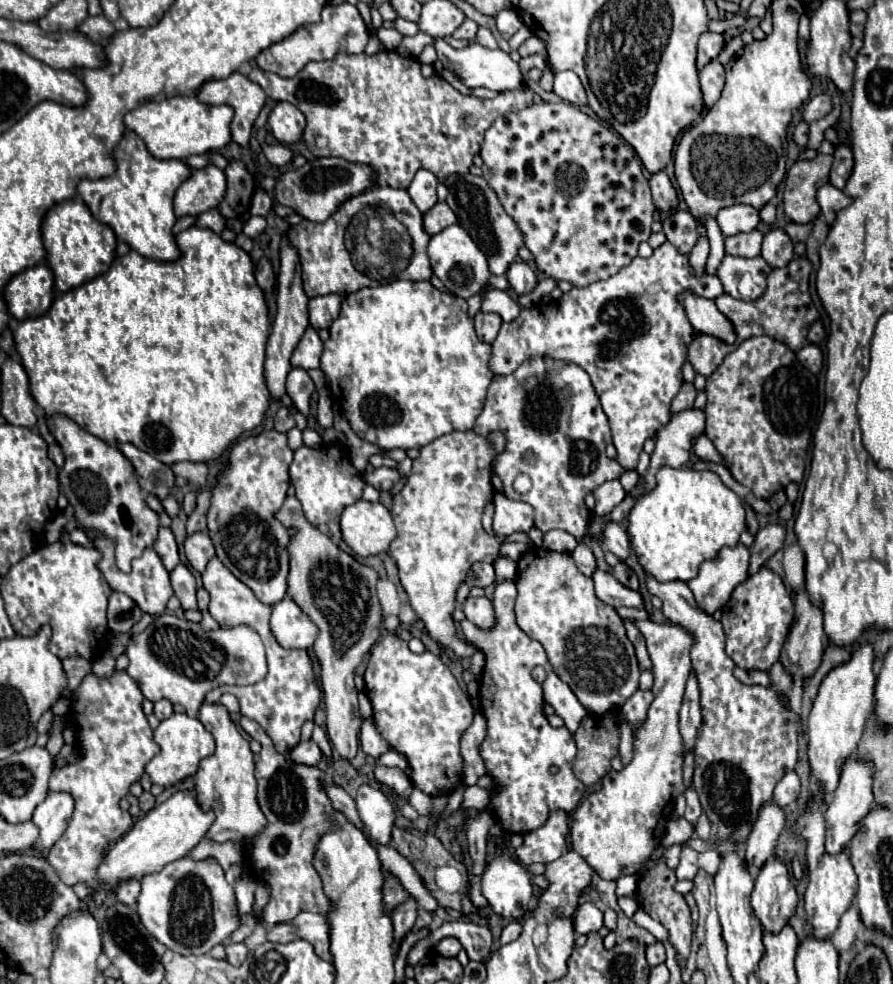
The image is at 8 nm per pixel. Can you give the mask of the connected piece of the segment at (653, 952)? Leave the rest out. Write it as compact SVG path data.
M657 942L653 946L647 946L647 962L649 962L651 968L665 962L665 948L663 948L661 942Z

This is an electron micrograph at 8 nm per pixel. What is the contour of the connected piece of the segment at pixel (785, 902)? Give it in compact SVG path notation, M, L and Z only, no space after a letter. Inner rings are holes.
M771 856L755 878L751 906L763 928L779 932L791 918L797 906L797 892L789 880L787 866L777 856Z

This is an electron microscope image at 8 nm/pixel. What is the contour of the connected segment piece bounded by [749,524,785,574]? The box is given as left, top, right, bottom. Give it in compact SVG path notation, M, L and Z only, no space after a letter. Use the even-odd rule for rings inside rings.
M767 524L757 532L755 542L751 546L749 574L755 574L783 546L783 538L785 538L783 524Z

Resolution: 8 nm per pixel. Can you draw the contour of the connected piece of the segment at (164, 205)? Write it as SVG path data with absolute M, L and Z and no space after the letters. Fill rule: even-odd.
M127 132L113 150L117 172L109 178L81 180L77 190L83 202L91 208L93 216L111 226L115 236L137 250L141 256L171 262L181 258L181 250L173 236L177 216L173 212L173 196L177 188L191 176L191 168L183 160L159 160L155 158L145 142L135 134Z

